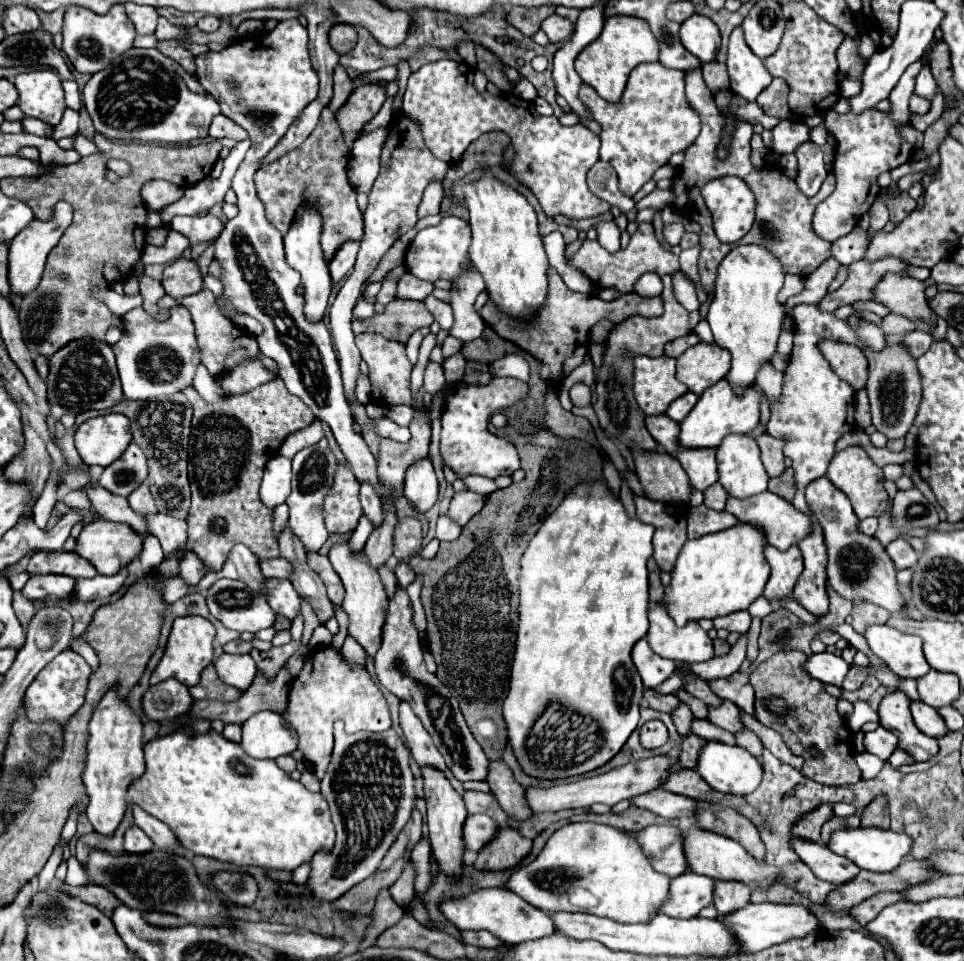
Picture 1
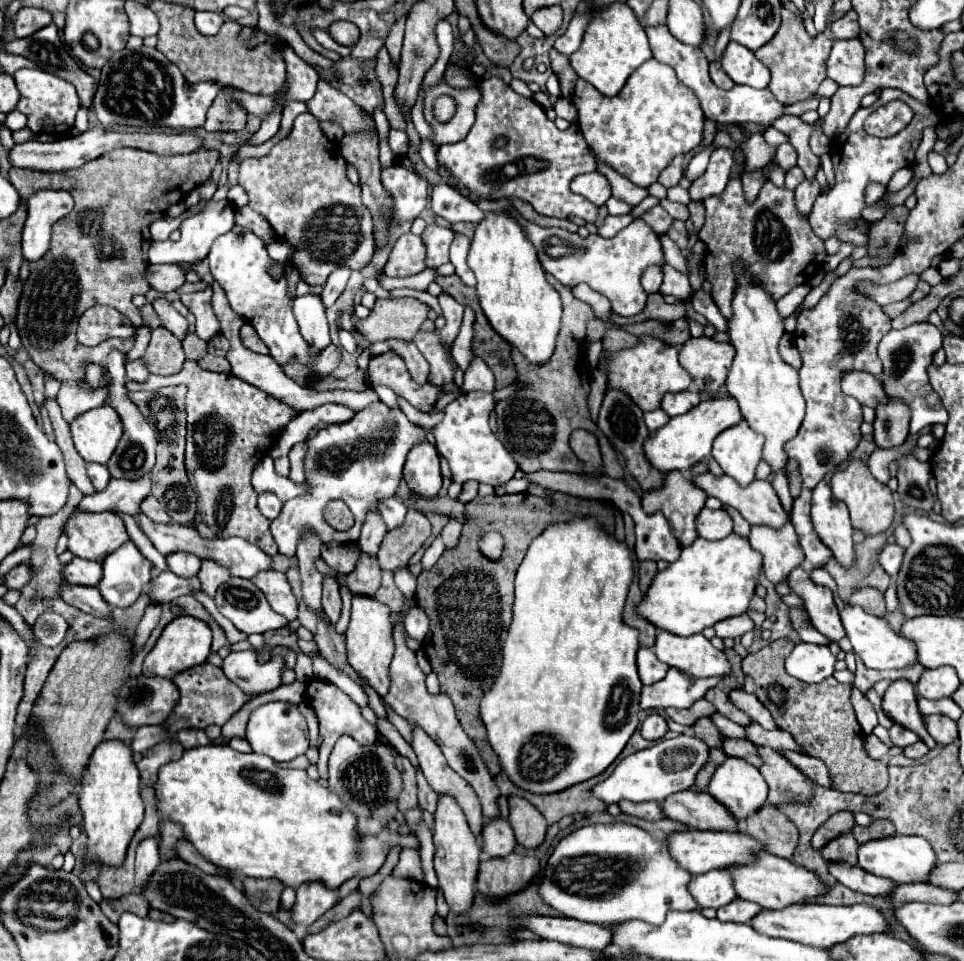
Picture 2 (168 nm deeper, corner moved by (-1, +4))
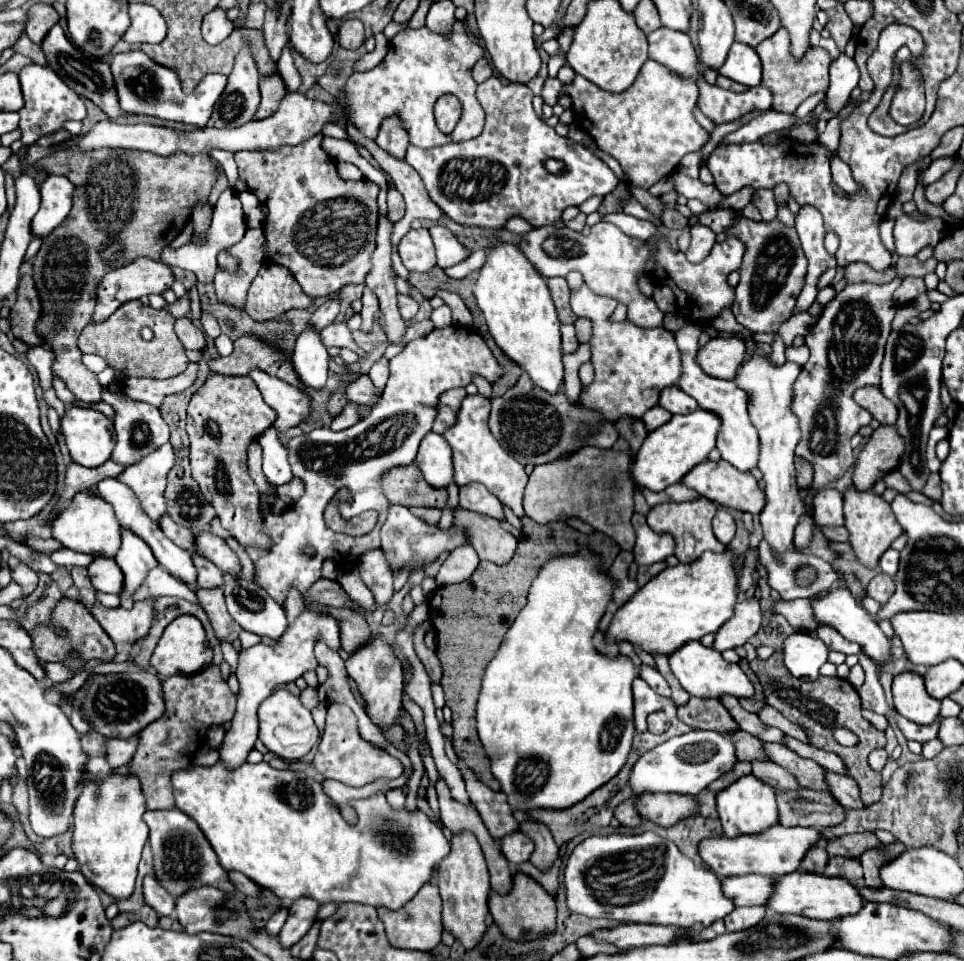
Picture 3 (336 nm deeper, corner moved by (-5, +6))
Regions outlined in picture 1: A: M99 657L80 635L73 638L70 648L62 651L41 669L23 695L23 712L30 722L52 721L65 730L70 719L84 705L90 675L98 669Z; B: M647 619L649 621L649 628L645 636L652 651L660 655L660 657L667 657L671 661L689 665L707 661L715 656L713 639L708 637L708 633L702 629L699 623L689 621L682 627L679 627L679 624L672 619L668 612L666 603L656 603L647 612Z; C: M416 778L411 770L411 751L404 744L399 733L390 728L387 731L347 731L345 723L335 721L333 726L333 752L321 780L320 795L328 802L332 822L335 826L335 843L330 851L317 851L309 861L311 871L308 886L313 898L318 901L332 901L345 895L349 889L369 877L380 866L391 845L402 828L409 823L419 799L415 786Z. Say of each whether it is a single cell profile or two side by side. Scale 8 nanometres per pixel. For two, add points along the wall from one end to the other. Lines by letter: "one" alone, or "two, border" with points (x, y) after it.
A: two, border (70, 648), (85, 661), (92, 672)
B: one
C: one

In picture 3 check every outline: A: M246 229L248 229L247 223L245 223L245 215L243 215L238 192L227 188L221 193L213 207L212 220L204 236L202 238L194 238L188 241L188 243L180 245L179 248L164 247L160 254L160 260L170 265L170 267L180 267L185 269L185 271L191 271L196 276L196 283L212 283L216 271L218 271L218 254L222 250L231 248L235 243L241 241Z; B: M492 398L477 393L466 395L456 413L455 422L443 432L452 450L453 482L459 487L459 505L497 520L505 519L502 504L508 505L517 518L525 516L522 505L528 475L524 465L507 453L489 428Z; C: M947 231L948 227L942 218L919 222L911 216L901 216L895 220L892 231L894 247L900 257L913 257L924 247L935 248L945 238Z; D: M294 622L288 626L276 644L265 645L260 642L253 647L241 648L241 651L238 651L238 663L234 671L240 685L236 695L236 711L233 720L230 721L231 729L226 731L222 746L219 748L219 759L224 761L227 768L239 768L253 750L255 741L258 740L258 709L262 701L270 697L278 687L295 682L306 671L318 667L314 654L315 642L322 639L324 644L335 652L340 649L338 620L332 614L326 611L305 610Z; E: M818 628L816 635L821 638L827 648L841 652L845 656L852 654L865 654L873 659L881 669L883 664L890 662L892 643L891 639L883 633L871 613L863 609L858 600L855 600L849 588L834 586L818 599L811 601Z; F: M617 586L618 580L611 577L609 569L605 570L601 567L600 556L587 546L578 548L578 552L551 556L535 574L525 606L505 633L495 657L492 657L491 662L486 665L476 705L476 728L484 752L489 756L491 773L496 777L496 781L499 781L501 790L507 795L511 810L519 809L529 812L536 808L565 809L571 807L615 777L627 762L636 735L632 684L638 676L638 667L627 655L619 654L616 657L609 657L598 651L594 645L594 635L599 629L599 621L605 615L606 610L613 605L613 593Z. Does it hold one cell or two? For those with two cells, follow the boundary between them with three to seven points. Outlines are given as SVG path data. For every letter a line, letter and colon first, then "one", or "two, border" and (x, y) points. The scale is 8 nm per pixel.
A: one
B: two, border (459, 487), (476, 481), (481, 483), (502, 503)
C: one
D: one
E: two, border (818, 625), (827, 624), (833, 627), (844, 637), (857, 643), (862, 652)
F: one

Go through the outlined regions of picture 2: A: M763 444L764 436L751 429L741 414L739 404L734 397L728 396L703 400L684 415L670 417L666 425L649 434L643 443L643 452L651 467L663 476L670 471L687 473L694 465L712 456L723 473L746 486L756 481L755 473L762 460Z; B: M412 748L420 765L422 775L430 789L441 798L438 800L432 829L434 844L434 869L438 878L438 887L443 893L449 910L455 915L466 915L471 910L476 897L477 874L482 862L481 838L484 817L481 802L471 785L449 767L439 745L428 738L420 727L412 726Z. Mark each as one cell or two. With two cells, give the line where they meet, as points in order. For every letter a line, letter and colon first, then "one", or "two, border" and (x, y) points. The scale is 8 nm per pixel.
A: two, border (743, 418), (725, 428), (713, 440), (711, 446), (712, 455)
B: two, border (441, 797), (446, 794), (455, 802), (462, 811), (471, 833), (480, 841)

